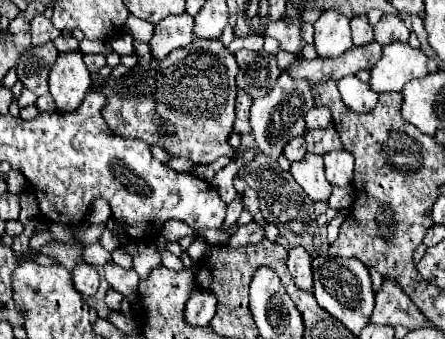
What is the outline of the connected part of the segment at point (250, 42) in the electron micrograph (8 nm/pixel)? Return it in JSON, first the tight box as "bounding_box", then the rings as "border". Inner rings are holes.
{"bounding_box":[228,34,264,52],"border":[[[250,34],[250,36],[244,36],[244,38],[236,38],[228,50],[230,52],[236,52],[240,48],[246,48],[246,50],[260,50],[264,44],[264,36],[258,36],[258,34]]]}

